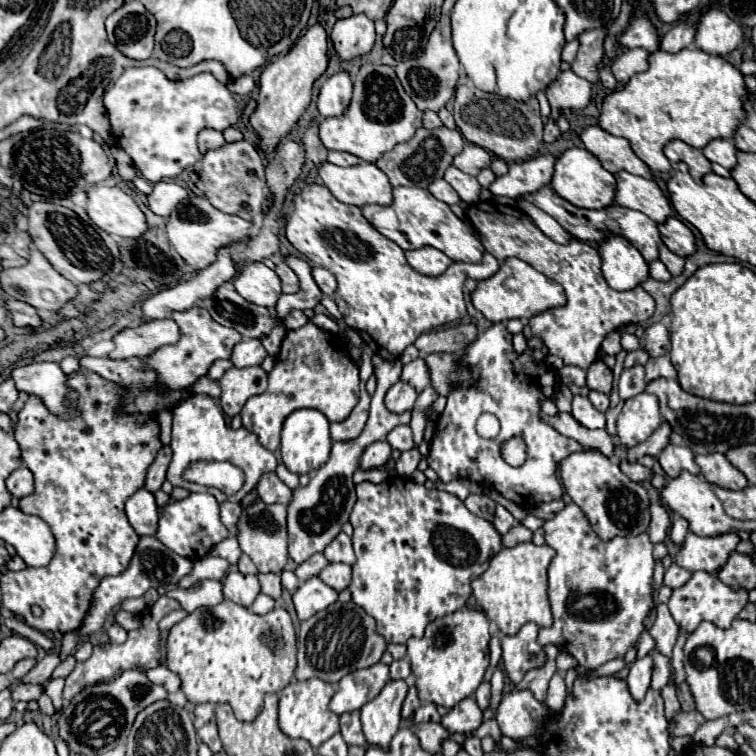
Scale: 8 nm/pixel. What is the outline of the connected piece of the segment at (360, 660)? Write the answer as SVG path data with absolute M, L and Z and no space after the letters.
M334 602L326 610L314 614L300 624L298 632L298 666L296 680L320 678L328 684L338 684L338 680L358 668L368 668L380 662L386 650L386 640L376 634L376 622L354 602Z

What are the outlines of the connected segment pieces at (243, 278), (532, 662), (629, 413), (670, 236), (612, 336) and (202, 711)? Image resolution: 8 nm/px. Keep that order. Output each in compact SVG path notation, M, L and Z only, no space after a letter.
M262 262L248 264L232 282L242 298L266 308L274 308L278 296L282 294L280 278Z
M528 622L518 634L502 640L502 668L512 682L520 682L524 674L544 662L544 650L536 642L538 626Z
M642 392L624 402L618 416L618 438L628 448L634 448L636 444L644 442L662 424L662 420L658 398Z
M668 218L664 224L658 224L658 232L666 248L682 258L696 252L692 230L678 218Z
M618 330L610 332L610 334L604 338L602 350L604 350L606 354L612 354L612 356L616 356L616 354L620 352L620 332L618 332Z
M198 704L194 710L194 728L200 730L206 722L210 722L214 718L214 704Z

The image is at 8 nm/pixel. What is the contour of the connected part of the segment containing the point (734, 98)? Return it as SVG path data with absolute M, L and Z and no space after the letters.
M684 48L676 54L668 54L664 50L656 50L648 54L648 70L634 74L628 84L616 88L612 94L608 94L602 102L598 126L604 128L608 134L622 136L630 142L632 152L646 162L646 166L652 172L670 172L670 162L662 154L662 148L666 142L678 138L690 144L692 148L704 148L714 138L730 138L734 130L738 128L740 120L746 118L742 110L744 102L744 78L738 68L722 60L720 56L706 54L698 48Z

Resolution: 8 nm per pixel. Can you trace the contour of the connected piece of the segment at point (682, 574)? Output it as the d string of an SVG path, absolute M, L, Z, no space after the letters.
M672 564L666 572L664 572L664 586L670 586L670 588L680 588L684 586L688 580L690 580L690 572L686 568L680 568L678 564Z

